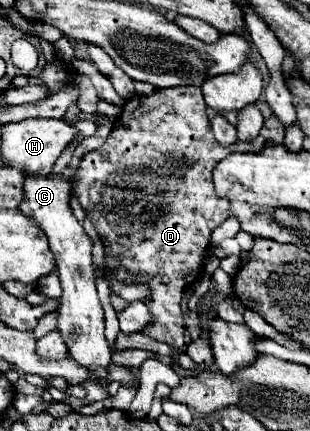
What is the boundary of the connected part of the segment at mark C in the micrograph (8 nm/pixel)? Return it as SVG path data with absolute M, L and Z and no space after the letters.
M80 113L78 120L92 120L100 122L97 134L91 138L85 138L83 142L77 144L71 162L59 172L59 174L51 174L51 176L35 176L35 174L27 174L25 176L25 184L23 184L23 202L19 206L19 210L31 218L35 218L41 226L43 232L49 238L49 246L51 252L57 260L59 266L59 278L61 278L61 288L63 288L63 296L59 298L61 306L59 306L59 318L57 318L57 332L63 336L67 350L69 350L69 358L73 358L77 364L81 366L107 366L111 360L111 350L109 344L103 336L103 328L105 328L105 318L103 318L103 308L95 290L95 282L93 282L93 268L91 268L91 248L93 248L93 240L85 234L83 226L75 220L75 216L71 214L69 208L69 198L71 198L71 178L75 176L75 170L83 158L83 154L103 146L103 142L107 140L109 132L113 128L113 121L105 115L98 116L95 113Z

